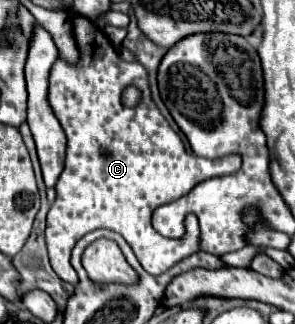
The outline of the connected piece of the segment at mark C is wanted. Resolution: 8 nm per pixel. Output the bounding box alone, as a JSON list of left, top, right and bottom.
[45,17,242,285]

